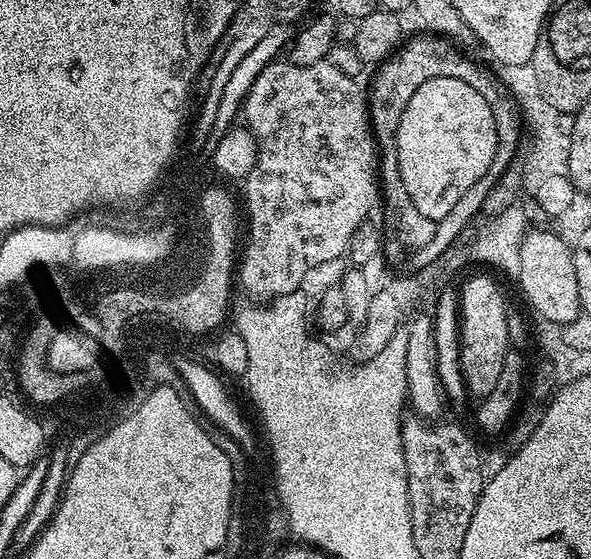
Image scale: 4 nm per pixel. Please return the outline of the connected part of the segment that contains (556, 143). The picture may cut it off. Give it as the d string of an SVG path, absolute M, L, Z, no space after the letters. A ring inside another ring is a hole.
M530 63L506 64L499 66L496 75L522 111L523 124L529 139L523 140L519 145L518 153L513 157L512 163L488 193L488 198L484 199L481 216L486 219L498 218L510 207L517 206L522 201L520 199L524 191L528 198L534 199L541 184L551 176L567 177L570 159L570 141L567 124L564 125L565 118L560 115L551 115L549 111L551 103L544 98L536 69ZM538 109L544 111L538 111Z

